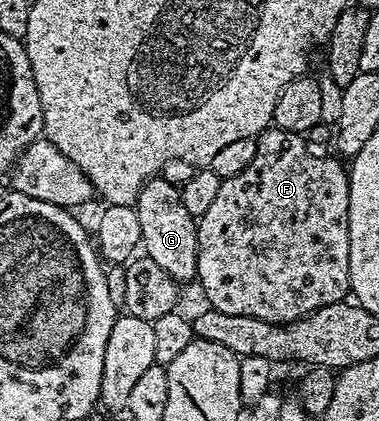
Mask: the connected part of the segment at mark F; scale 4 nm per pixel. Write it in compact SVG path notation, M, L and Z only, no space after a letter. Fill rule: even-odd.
M271 127L257 138L255 158L248 167L240 171L238 175L223 180L220 191L216 191L216 199L212 207L204 211L202 217L197 218L198 227L198 276L197 284L202 284L206 292L209 308L216 311L224 311L228 315L248 315L252 319L264 319L273 325L286 325L289 321L298 321L301 317L307 317L312 311L316 311L325 305L331 305L337 301L347 300L350 293L350 236L348 235L348 191L350 190L350 174L347 166L337 156L317 157L306 146L307 138L297 133L289 133L277 127Z

